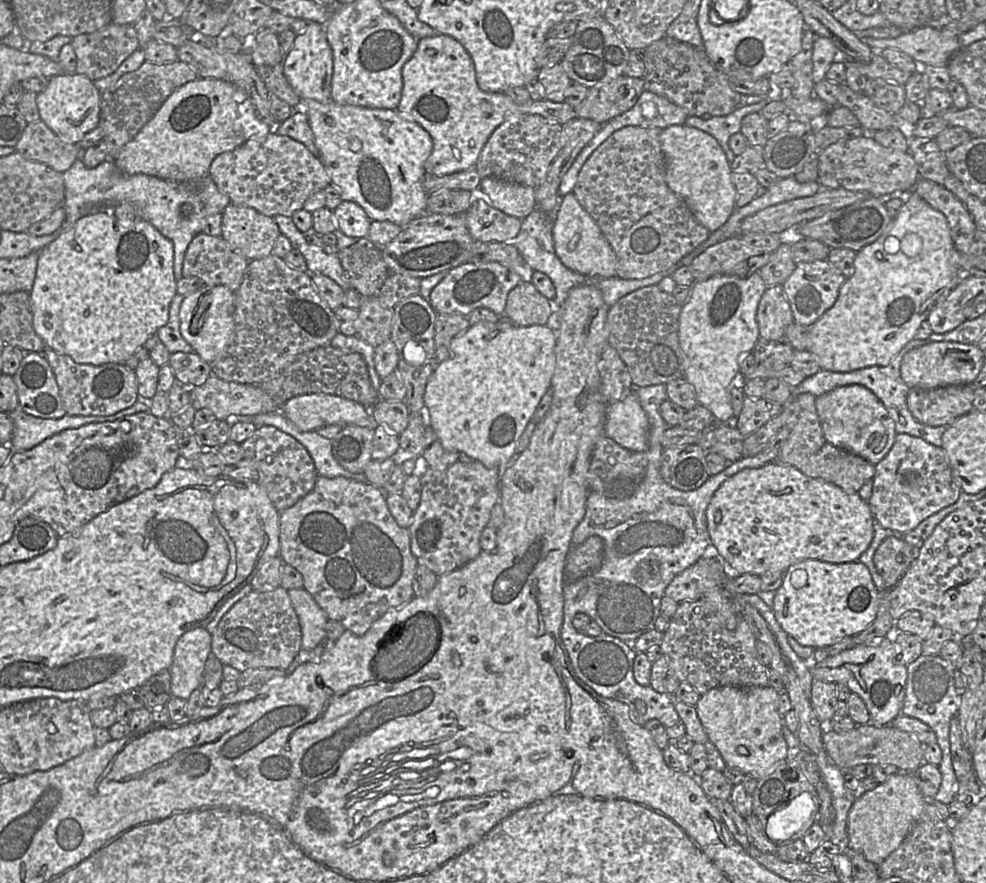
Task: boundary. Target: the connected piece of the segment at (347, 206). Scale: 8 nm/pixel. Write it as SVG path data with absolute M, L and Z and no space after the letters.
M342 201L333 211L337 229L356 238L367 237L372 220L364 209L353 201Z

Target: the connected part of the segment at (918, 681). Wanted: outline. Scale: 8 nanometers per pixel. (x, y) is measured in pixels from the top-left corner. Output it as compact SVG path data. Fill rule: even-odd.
M919 656L907 666L907 681L904 703L901 713L918 719L932 728L937 743L942 751L942 761L938 766L942 775L940 788L934 799L949 805L954 801L954 794L959 785L951 761L950 751L950 723L957 715L961 704L961 695L956 693L954 671L956 669L947 661L937 656Z

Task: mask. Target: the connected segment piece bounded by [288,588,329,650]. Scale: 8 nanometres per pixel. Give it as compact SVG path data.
M304 588L288 590L302 630L302 648L311 650L327 637L327 614Z

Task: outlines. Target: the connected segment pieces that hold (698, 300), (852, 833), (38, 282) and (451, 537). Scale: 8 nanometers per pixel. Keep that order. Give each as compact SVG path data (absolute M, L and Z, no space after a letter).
M758 271L747 277L716 275L707 280L696 281L690 287L690 299L681 309L678 338L684 354L684 378L694 386L698 403L710 410L718 422L728 422L734 416L730 389L739 372L741 358L752 352L760 337L756 313L767 288Z
M897 772L883 783L858 797L849 810L847 817L848 846L876 866L880 865L894 850L896 850L911 828L920 818L927 801L919 790L910 772Z
M104 207L90 213L72 226L61 231L59 236L39 251L36 274L30 295L33 315L33 329L43 340L47 348L60 355L67 355L77 364L100 366L107 363L125 364L139 347L157 330L165 326L169 319L169 309L173 297L177 294L177 281L173 273L174 246L171 240L163 236L151 223L136 218L135 221L119 221L113 214L113 207Z
M477 460L470 463L456 461L445 469L435 470L430 467L419 469L422 485L421 500L413 512L408 527L411 539L411 551L418 565L427 567L437 576L451 572L474 559L481 551L480 535L487 526L491 509L499 502L499 469L488 468Z

